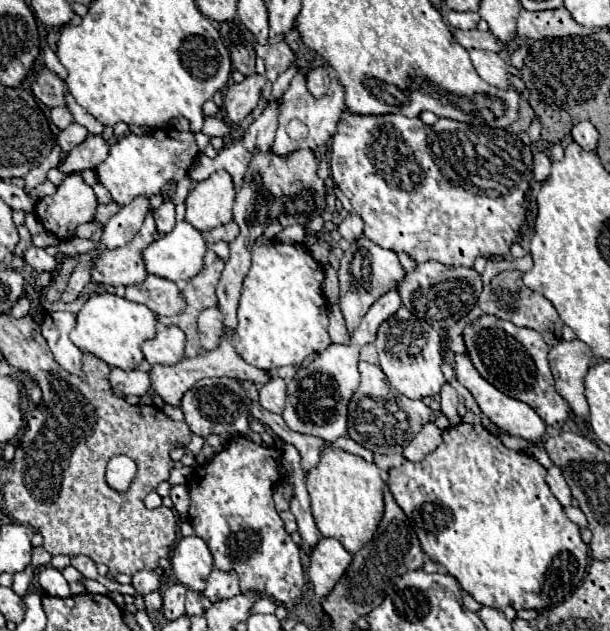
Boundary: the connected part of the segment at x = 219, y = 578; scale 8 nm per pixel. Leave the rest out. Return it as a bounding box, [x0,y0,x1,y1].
[202,570,240,602]

